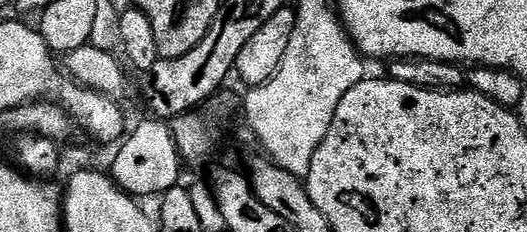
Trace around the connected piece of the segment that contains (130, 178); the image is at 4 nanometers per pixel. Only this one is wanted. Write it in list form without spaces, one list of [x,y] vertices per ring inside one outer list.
[[[162,120],[149,121],[142,122],[135,130],[133,127],[129,131],[128,137],[121,143],[122,151],[114,158],[112,177],[118,187],[131,196],[166,194],[179,185],[178,177],[182,174],[182,168],[184,169],[184,162],[178,155],[171,127]]]

